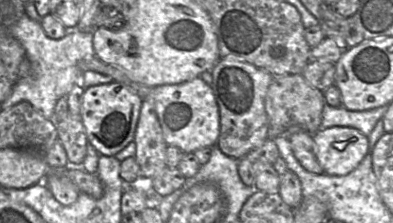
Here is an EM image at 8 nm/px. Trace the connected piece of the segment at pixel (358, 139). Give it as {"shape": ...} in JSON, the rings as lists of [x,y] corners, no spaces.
{"shape":[[[333,126],[313,134],[316,157],[323,173],[344,176],[352,172],[366,156],[368,136],[352,127]]]}

